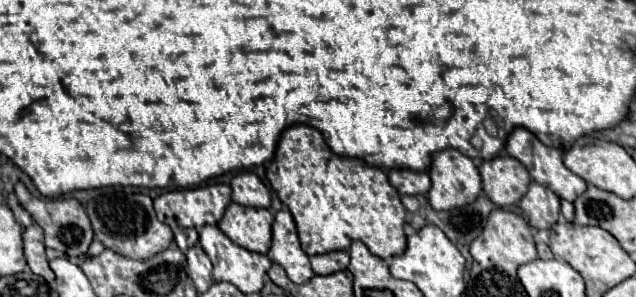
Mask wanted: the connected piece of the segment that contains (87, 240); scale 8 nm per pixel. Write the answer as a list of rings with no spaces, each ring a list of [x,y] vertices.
[[[20,181],[16,183],[16,197],[18,197],[20,205],[32,215],[32,219],[44,229],[46,247],[62,251],[70,257],[78,257],[88,251],[94,231],[92,231],[90,219],[88,219],[84,207],[80,205],[80,201],[76,201],[76,199],[38,199],[38,197],[32,197],[26,191],[26,185]]]

